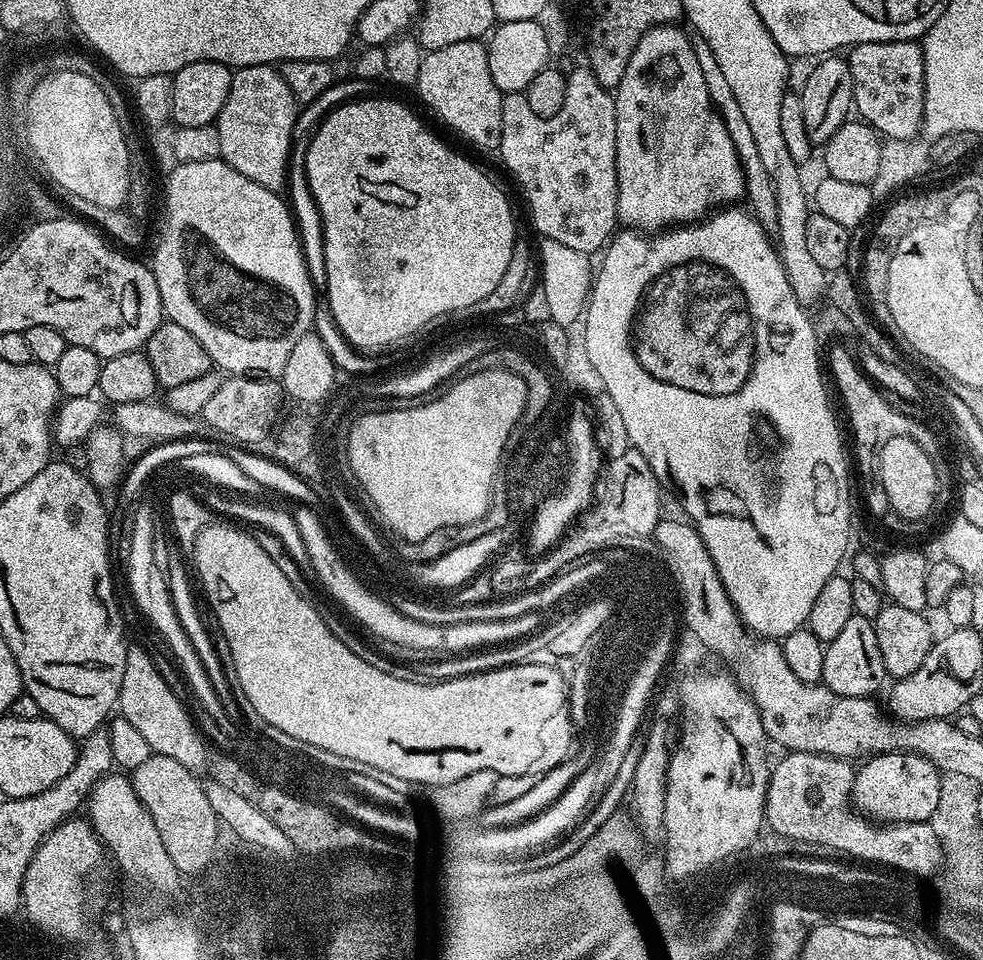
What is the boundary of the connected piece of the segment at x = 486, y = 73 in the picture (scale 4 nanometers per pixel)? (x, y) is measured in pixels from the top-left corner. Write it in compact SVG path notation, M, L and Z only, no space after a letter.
M480 40L454 42L454 46L425 52L414 88L436 111L437 118L449 124L462 139L480 148L499 149L504 96L494 86L494 78L490 78L488 49Z

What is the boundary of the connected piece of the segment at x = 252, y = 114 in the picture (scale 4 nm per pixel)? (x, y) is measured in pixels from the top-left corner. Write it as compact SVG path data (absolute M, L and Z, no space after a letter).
M273 65L235 69L230 94L214 121L218 130L219 159L238 170L238 174L246 174L250 182L258 182L258 186L266 186L271 192L283 193L288 183L288 152L292 148L297 115L294 94L290 94L290 86L282 82Z

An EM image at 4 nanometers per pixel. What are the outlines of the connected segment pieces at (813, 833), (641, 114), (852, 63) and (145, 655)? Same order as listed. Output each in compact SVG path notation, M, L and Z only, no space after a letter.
M788 752L784 754L784 757L782 757L777 764L775 761L774 767L771 769L768 777L768 793L766 794L766 802L764 803L764 819L767 827L769 829L772 827L778 835L785 836L788 840L801 840L804 844L821 844L824 848L833 848L836 852L845 852L848 856L857 856L860 860L856 860L860 862L870 862L866 860L873 860L873 862L871 862L873 865L883 866L885 869L895 870L900 874L911 874L916 878L921 878L920 876L926 876L926 878L931 877L934 873L936 864L939 862L937 859L937 843L940 841L939 837L936 836L935 830L932 829L932 825L928 822L919 824L918 822L910 821L904 823L881 823L863 814L857 814L854 811L853 805L850 803L852 799L853 775L853 765L849 763L849 761L839 760L837 756L823 756L822 754L814 754L813 752Z
M670 24L649 27L648 32L642 34L642 38L634 46L626 70L622 74L622 82L614 90L616 101L616 214L621 225L649 234L668 230L673 226L687 226L693 222L699 222L713 210L735 205L745 199L744 168L740 165L738 150L734 148L734 142L730 142L729 125L724 124L723 118L716 113L716 108L712 105L712 96L708 93L708 80L704 77L704 68L700 65L700 60L696 57L691 42L688 41L689 33L685 32L680 29L680 26Z
M915 40L853 44L846 59L859 119L889 140L914 140L924 122L924 49Z
M129 647L126 654L126 670L122 674L122 690L118 701L118 712L140 731L152 753L174 758L200 774L208 764L208 748L196 729L190 713L184 709L185 701L177 696L169 680L162 678L156 665L157 657L151 656L144 648Z

